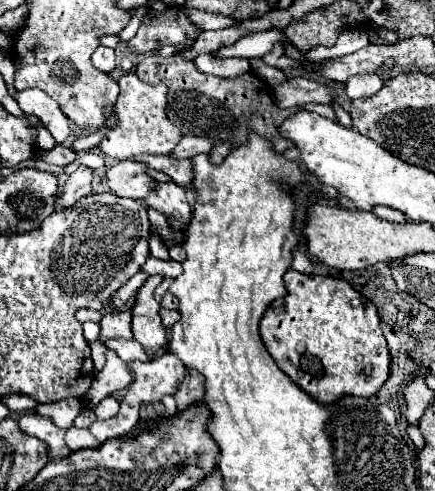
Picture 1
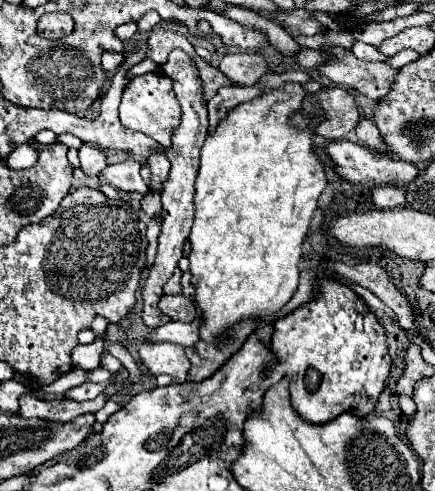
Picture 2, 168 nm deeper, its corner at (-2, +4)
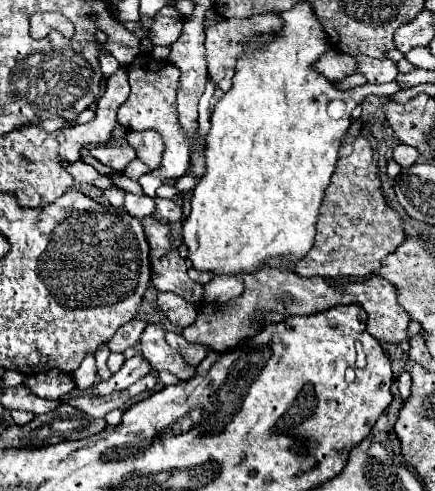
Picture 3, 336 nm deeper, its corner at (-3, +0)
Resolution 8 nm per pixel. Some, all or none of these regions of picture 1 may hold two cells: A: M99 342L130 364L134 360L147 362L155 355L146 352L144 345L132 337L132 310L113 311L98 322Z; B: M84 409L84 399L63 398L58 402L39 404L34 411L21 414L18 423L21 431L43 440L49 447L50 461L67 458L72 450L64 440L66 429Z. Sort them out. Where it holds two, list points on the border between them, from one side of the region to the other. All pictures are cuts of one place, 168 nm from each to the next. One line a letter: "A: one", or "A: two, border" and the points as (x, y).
A: two, border (132, 337), (109, 338), (105, 344)
B: two, border (33, 411), (40, 415), (46, 415), (54, 423), (65, 429)

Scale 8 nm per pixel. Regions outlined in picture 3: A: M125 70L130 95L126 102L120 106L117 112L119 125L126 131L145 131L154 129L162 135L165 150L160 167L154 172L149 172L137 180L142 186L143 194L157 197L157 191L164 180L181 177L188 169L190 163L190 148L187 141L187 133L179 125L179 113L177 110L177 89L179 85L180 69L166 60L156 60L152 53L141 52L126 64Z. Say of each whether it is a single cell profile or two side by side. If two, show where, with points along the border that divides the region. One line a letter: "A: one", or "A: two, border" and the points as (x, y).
A: one

